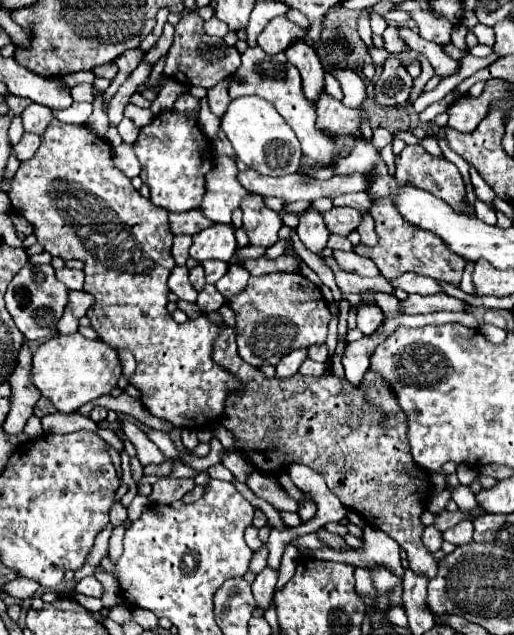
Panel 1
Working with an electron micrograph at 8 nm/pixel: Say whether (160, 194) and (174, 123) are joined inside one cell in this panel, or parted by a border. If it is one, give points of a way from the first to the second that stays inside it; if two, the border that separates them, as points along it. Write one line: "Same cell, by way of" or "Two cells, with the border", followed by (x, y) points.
Same cell, by way of (174, 159)

